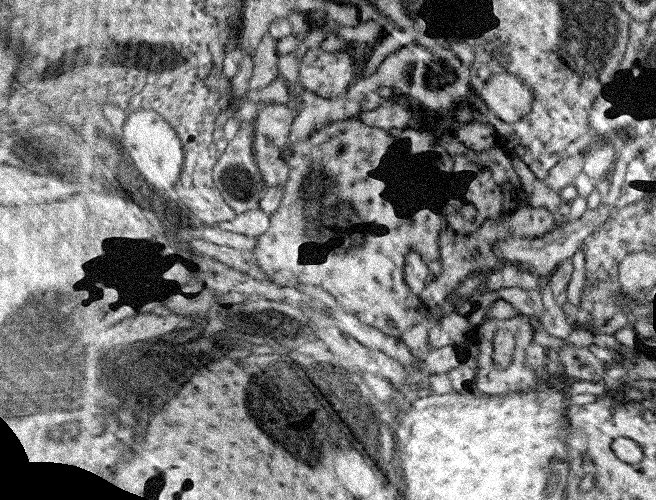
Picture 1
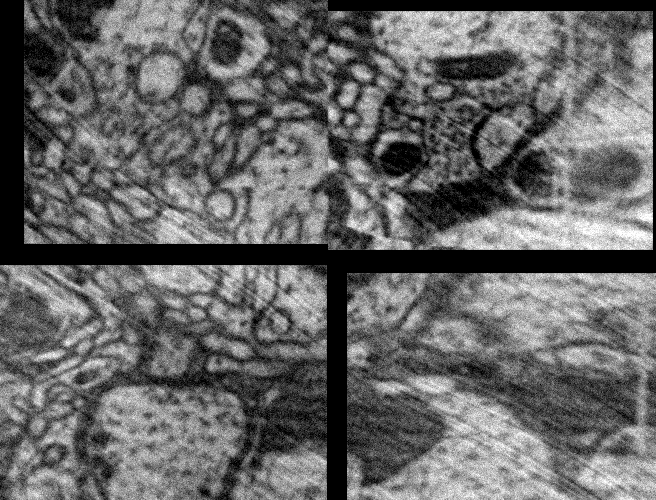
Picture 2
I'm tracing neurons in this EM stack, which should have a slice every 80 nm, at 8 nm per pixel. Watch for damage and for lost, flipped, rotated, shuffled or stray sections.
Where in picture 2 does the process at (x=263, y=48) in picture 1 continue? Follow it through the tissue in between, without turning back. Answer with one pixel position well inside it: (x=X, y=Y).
(x=373, y=97)

